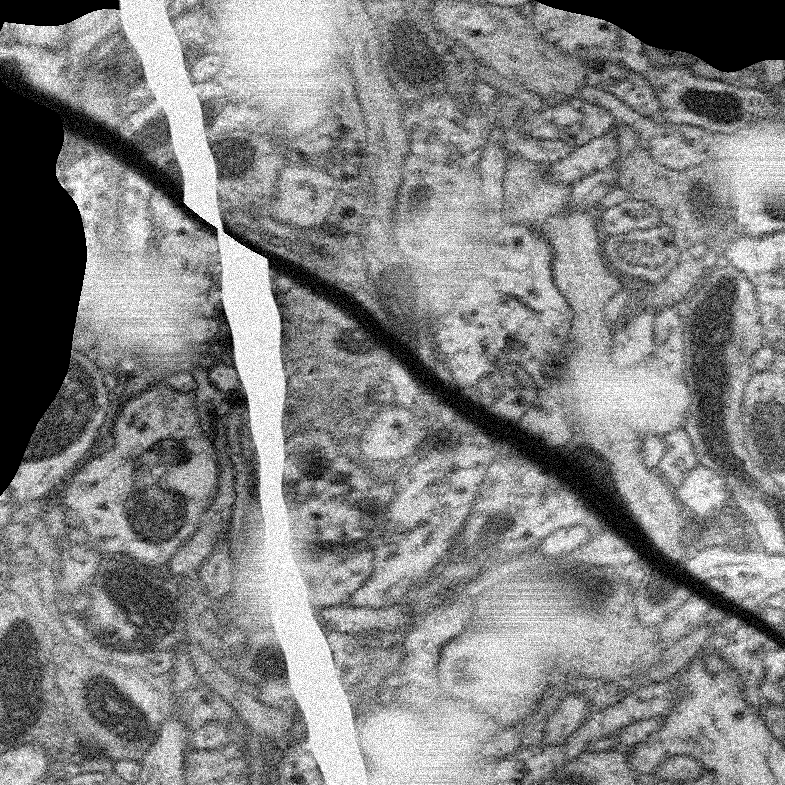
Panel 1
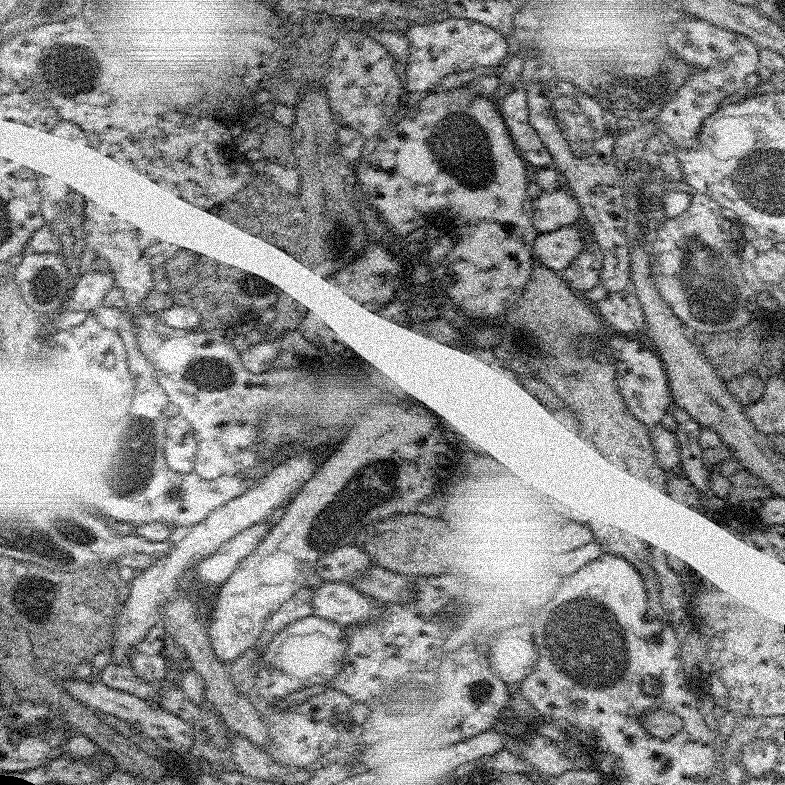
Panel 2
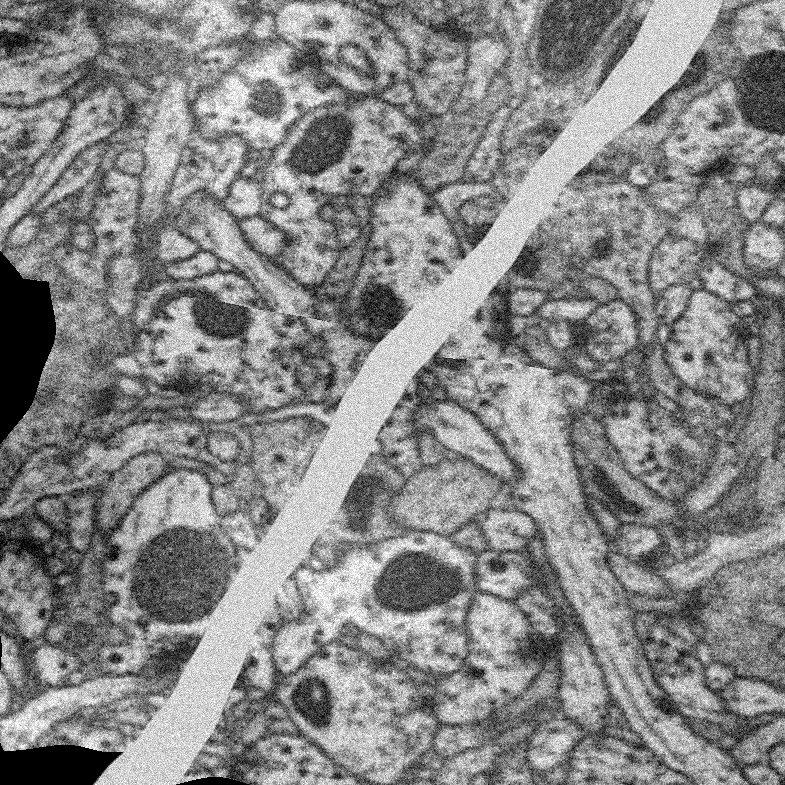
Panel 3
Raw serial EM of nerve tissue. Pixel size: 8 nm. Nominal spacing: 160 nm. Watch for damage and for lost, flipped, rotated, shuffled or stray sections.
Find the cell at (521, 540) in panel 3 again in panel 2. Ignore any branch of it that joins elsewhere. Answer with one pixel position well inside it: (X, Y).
(347, 564)

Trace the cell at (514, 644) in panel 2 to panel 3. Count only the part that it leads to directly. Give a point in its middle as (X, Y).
(414, 590)

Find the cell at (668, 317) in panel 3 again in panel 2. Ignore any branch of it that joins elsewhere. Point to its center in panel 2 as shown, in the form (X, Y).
(122, 474)

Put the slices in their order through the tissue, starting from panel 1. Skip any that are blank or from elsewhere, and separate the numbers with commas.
1, 2, 3

